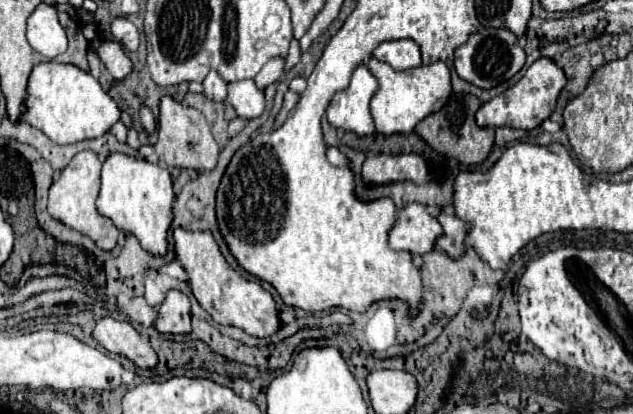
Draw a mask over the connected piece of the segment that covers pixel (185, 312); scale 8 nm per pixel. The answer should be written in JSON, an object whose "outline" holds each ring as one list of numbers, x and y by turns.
{"outline":[[169,290,159,306,157,320,153,324,163,334,187,334,191,332,191,308,189,298,179,290]]}

